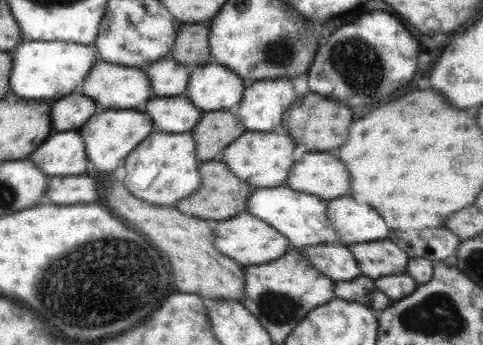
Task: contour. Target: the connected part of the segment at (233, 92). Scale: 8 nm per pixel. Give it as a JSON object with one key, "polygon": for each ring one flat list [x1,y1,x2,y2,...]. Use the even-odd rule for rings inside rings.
{"polygon":[[205,63,189,72,184,93,201,112,231,111,239,105,245,84,226,67]]}

